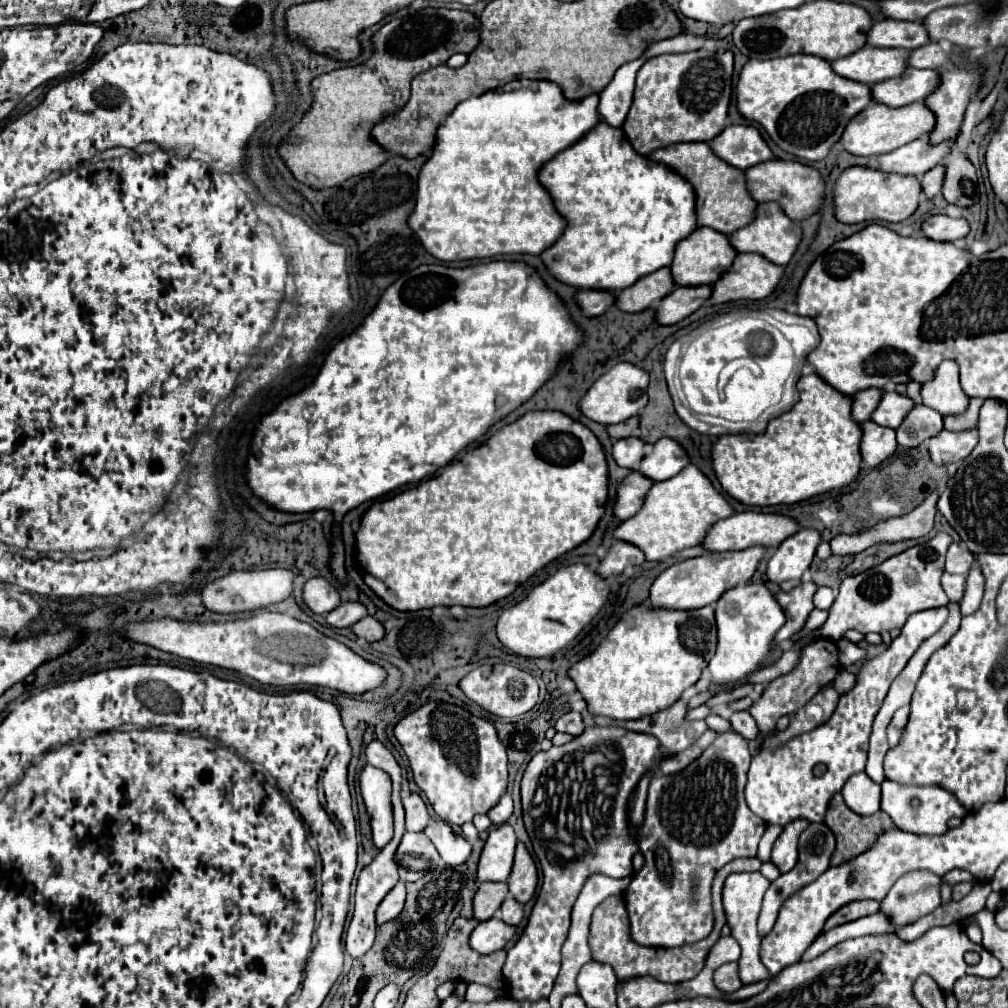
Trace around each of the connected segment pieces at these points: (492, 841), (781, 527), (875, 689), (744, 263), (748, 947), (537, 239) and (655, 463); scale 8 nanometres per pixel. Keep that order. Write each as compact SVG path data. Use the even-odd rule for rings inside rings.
M503 823L491 829L489 839L481 851L477 879L479 881L505 881L511 873L513 853L515 853L517 837L509 823Z
M745 511L745 513L735 513L727 519L721 519L719 523L713 523L705 535L705 539L701 541L701 547L705 547L707 551L733 551L733 549L747 549L753 545L761 545L761 547L779 547L789 535L793 535L799 529L797 521L791 517L783 517L783 515L773 515L773 513L757 513L757 511Z
M937 607L911 615L903 625L899 637L895 637L881 655L863 661L861 669L857 671L857 681L853 689L839 697L835 713L827 723L819 725L815 733L797 735L777 747L761 745L759 753L751 761L745 787L749 809L765 819L769 825L787 825L797 819L822 823L831 795L840 792L849 777L865 769L871 725L893 679L905 669L907 661L919 649L919 645L941 629L947 615L947 607ZM819 763L825 765L825 773L821 777L813 773L815 765Z
M737 255L731 269L711 285L713 305L739 299L765 299L783 275L783 267L759 259L759 255Z
M739 873L739 875L729 875L727 883L723 887L723 905L727 911L727 925L731 927L731 935L739 941L741 945L741 959L739 959L739 979L743 981L743 985L749 983L757 983L769 977L769 973L765 971L765 965L759 959L759 945L761 945L761 937L757 933L757 917L759 917L759 909L761 909L761 899L767 891L771 883L759 873Z
M521 79L521 81L511 81L495 91L489 91L485 95L479 97L469 97L463 103L459 103L451 115L447 115L447 119L443 119L443 123L439 123L437 133L435 133L435 143L433 143L433 153L431 157L425 161L425 165L419 171L419 181L417 181L417 201L413 211L409 213L407 225L411 227L411 231L419 237L419 241L423 243L425 251L431 253L435 259L439 261L469 261L469 259L489 259L495 255L541 255L541 251L545 251L547 247L551 247L559 235L565 229L565 221L561 215L557 215L553 201L549 197L549 193L545 191L545 187L539 185L537 181L537 171L539 167L543 167L555 153L563 151L565 147L573 145L575 141L579 141L591 127L595 127L601 119L597 113L597 105L599 105L599 95L589 95L583 101L575 101L571 103L569 99L563 99L563 93L559 91L559 87L555 87L555 83L545 83L545 81L529 81L529 79Z
M659 439L643 457L639 473L651 481L665 481L675 477L685 465L689 465L687 453L673 439Z

